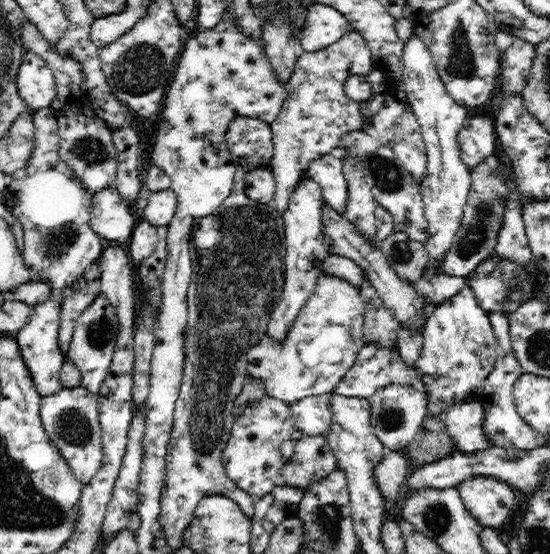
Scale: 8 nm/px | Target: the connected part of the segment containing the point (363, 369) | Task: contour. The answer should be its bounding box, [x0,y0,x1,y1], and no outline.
[331,345,426,399]

